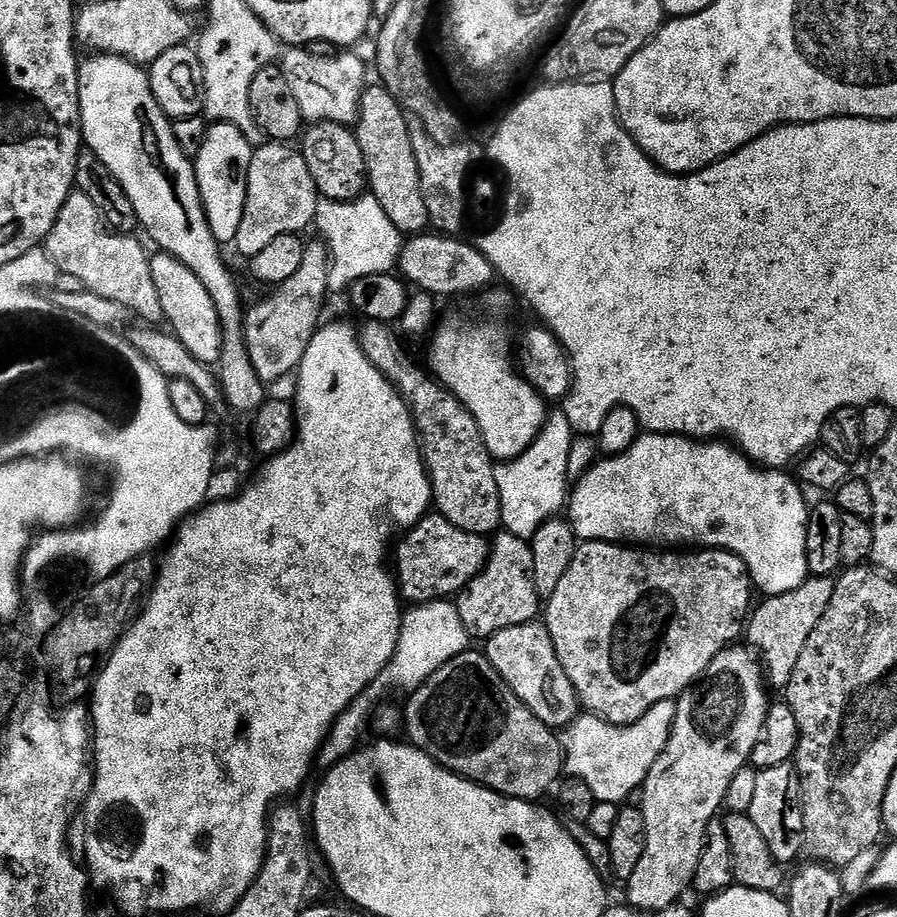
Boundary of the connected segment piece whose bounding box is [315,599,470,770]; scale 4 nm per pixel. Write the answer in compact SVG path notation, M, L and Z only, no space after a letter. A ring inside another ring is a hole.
M451 599L431 600L429 604L409 607L400 618L400 637L391 662L380 671L380 677L361 696L354 698L354 702L350 702L350 706L342 710L342 714L328 731L323 746L320 747L315 767L320 770L333 768L335 764L342 762L361 747L363 728L369 727L372 714L385 699L383 696L387 694L388 688L397 688L398 691L404 692L403 694L415 692L435 672L442 670L446 662L458 658L458 654L469 651L468 643L470 637L466 626L462 626L462 614L458 614L455 603Z

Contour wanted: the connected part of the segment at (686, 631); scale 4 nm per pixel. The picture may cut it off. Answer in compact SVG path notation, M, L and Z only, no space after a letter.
M590 540L581 543L574 554L574 562L570 562L570 570L558 582L552 597L546 602L542 612L543 623L548 625L550 638L554 642L554 650L558 654L558 662L562 662L562 670L566 670L566 678L574 686L574 690L580 695L580 703L593 716L599 716L608 724L634 724L658 702L676 700L684 695L700 677L707 672L710 662L719 652L735 645L736 640L741 639L746 628L746 621L753 607L754 585L752 575L747 566L733 552L719 550L641 550L636 546L623 544L610 544L606 540Z

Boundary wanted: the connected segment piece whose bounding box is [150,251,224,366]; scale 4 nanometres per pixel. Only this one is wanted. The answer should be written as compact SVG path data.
M157 251L150 259L150 274L154 274L154 287L158 290L158 298L162 298L164 320L172 335L179 338L182 346L186 346L186 350L190 350L198 362L209 366L219 365L224 345L224 327L220 324L214 298L210 298L210 290L202 286L198 274L194 274L190 266L178 262L178 258L170 253L161 251Z

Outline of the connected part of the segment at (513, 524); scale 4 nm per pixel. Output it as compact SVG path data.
M563 410L549 415L538 438L518 458L495 465L498 491L501 495L501 522L503 531L531 541L532 535L546 523L565 511L570 495L568 467L572 464L574 433Z

